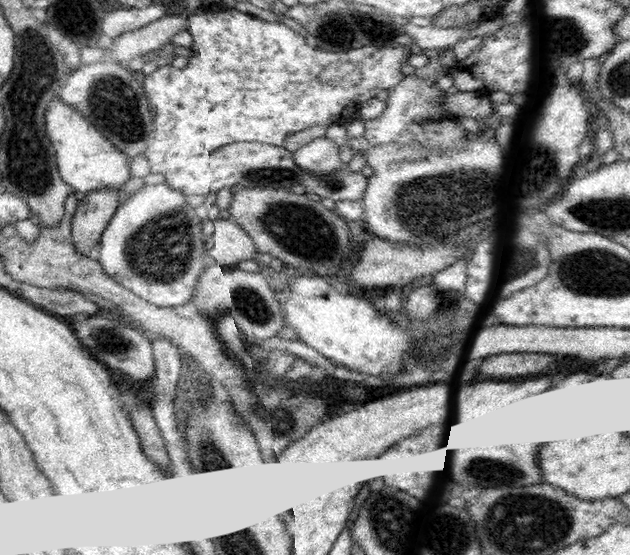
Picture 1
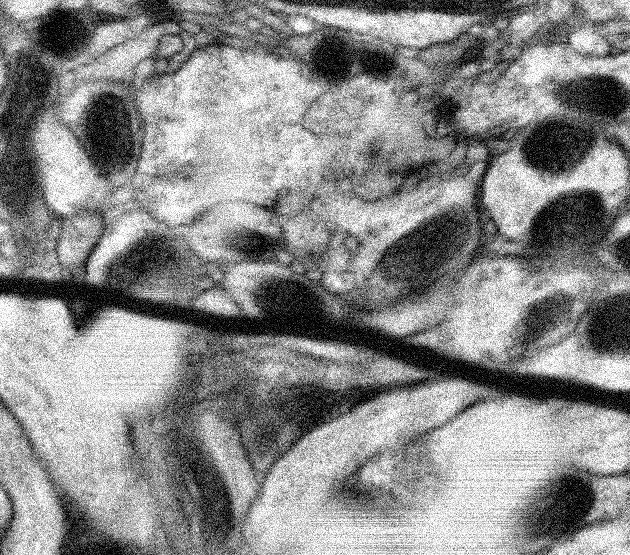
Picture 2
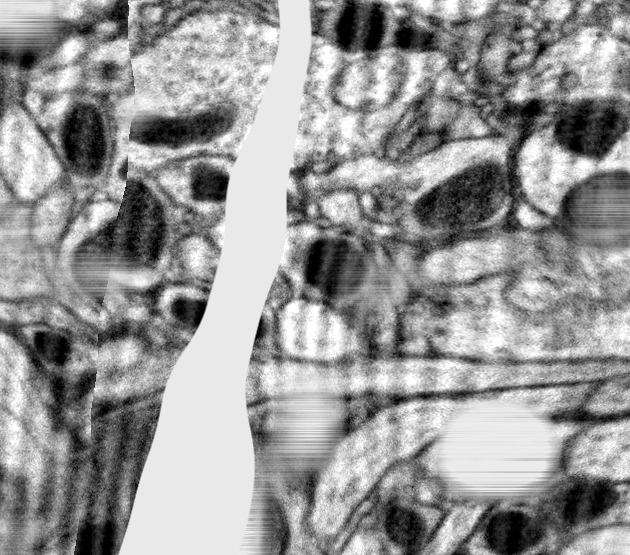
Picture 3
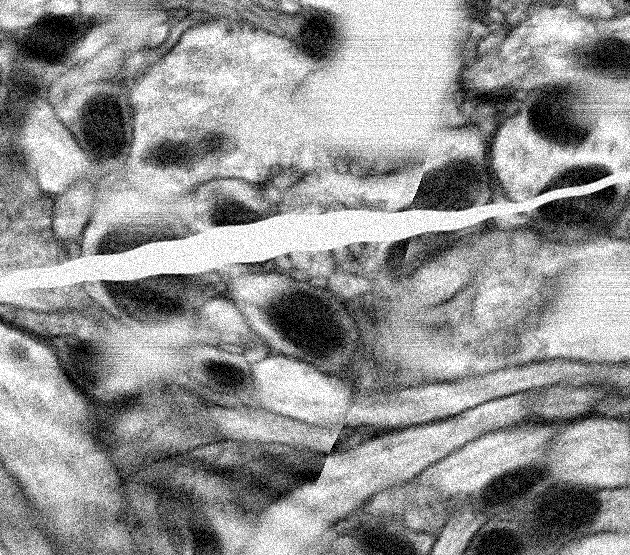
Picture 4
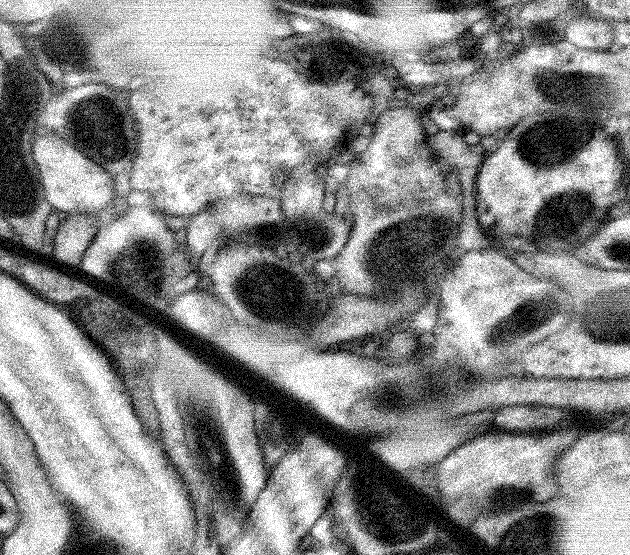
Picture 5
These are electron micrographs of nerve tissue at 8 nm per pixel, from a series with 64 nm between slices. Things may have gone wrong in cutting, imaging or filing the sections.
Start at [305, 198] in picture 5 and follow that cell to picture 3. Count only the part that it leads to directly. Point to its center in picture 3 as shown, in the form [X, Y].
[341, 207]

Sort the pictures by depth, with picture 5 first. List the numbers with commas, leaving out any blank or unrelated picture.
5, 1, 2, 4, 3

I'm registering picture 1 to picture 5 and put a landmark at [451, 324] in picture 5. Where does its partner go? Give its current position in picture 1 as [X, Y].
[479, 283]

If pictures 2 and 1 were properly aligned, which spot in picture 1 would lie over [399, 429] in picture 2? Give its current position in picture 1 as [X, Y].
[413, 426]

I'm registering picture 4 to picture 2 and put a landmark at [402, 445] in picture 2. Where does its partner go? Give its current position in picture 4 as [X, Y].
[414, 475]

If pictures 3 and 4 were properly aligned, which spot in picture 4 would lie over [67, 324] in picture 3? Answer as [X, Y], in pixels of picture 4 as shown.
[98, 336]

